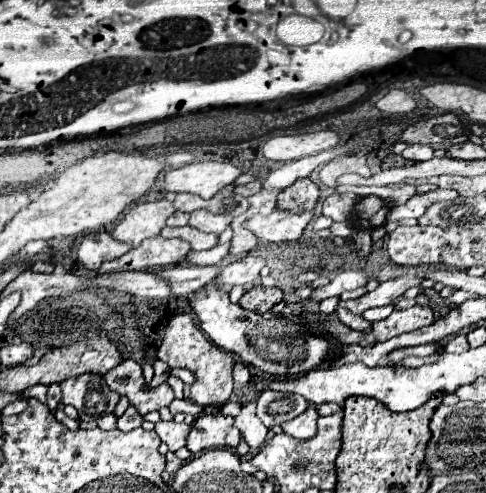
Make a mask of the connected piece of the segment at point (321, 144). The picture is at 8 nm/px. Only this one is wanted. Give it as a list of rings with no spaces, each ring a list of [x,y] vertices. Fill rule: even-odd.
[[[332,130],[294,134],[294,136],[274,136],[264,144],[264,156],[272,162],[292,162],[334,148],[338,142],[340,136]]]

